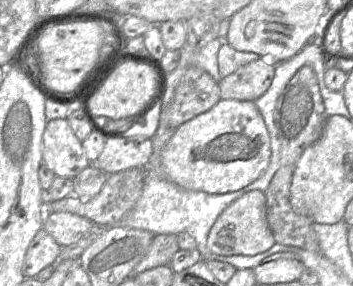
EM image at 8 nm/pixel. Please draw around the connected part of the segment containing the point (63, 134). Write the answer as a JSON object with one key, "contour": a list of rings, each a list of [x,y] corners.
{"contour":[[[67,119],[47,121],[42,135],[42,163],[56,176],[71,178],[90,164]]]}

